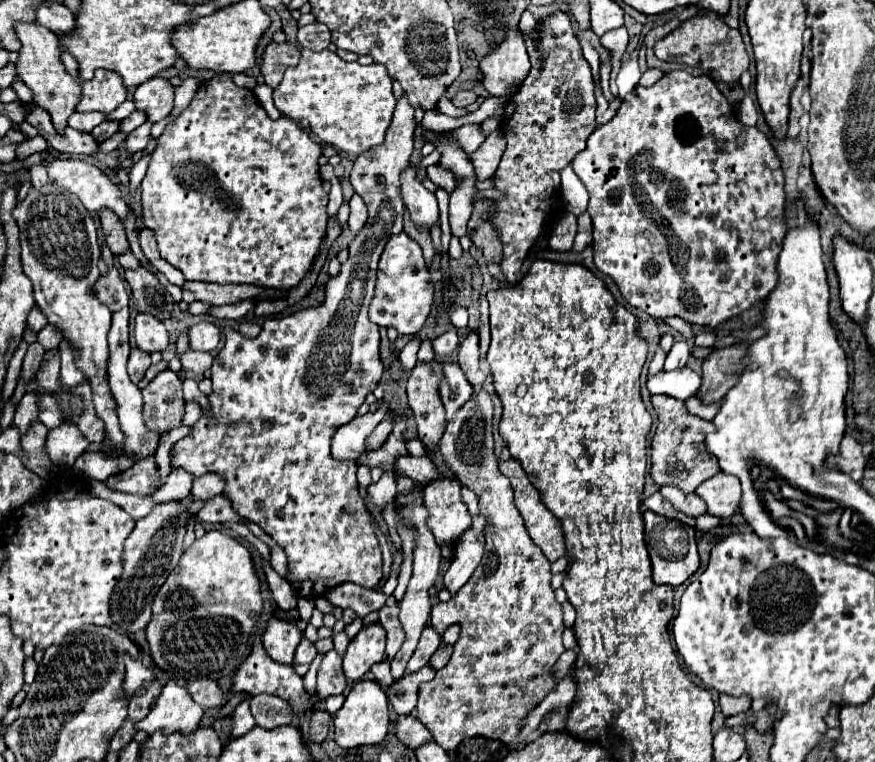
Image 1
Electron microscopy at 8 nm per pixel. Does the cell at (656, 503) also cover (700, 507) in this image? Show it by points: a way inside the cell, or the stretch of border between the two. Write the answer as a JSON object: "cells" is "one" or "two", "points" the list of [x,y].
{"cells":"two","points":[[660,491],[660,494],[672,506],[675,506],[675,509],[688,514],[688,516],[696,517]]}

